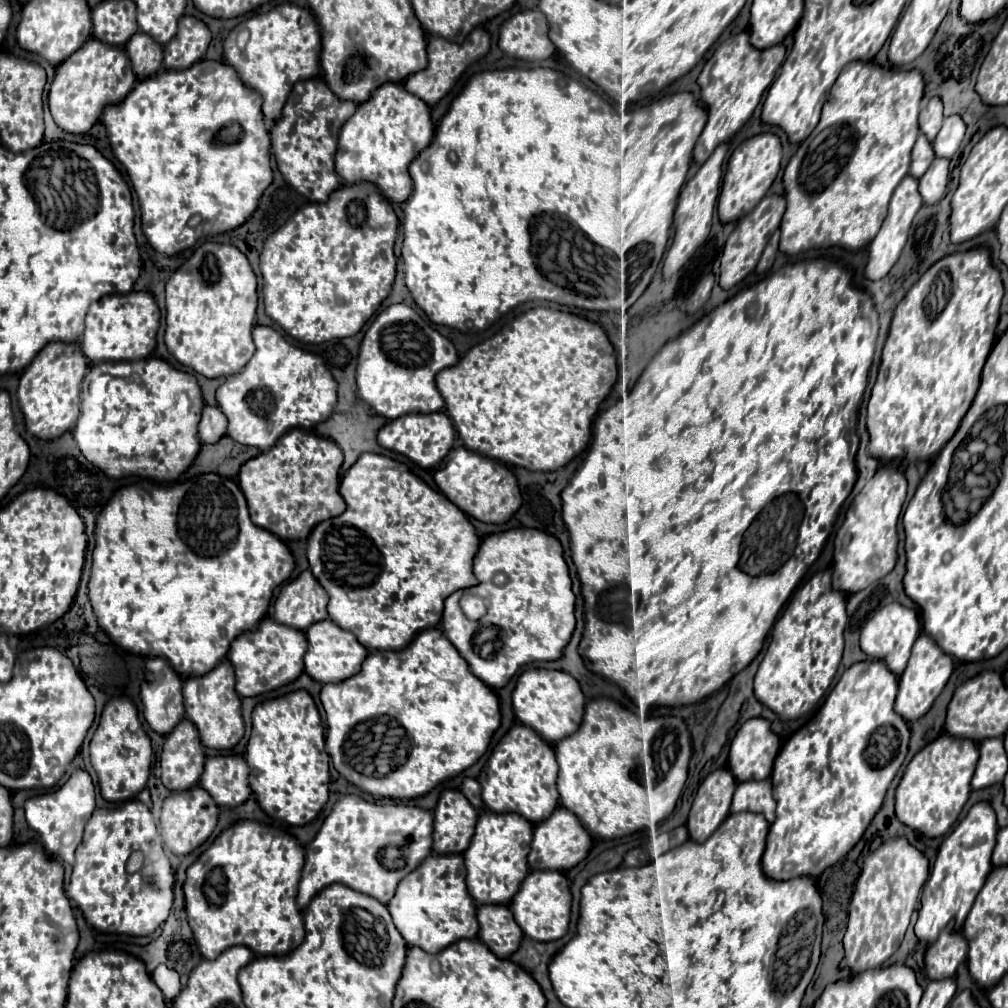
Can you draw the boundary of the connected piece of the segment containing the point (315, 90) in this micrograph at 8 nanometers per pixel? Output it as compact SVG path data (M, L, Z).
M320 77L298 81L282 109L282 117L270 131L272 155L284 179L308 201L326 201L328 195L342 185L334 171L334 153L340 127L356 111L354 101L338 99Z

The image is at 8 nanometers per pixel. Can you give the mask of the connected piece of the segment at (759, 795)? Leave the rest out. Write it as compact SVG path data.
M770 779L764 781L742 781L736 785L734 799L732 799L732 813L740 811L754 811L762 813L768 823L774 821L776 801L772 797L772 783Z

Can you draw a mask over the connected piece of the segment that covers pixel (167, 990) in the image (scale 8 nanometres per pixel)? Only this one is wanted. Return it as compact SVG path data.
M160 963L154 971L152 971L152 979L154 979L154 983L160 987L160 991L164 993L164 997L168 999L168 1001L172 1001L178 993L180 993L180 979L178 979L178 973L172 969L172 967L168 967L166 963Z

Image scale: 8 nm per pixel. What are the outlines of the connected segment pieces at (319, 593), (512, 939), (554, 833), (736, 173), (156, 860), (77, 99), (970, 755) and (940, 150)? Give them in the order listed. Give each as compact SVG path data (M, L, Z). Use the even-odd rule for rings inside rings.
M310 569L282 587L274 601L274 619L282 625L306 631L312 623L328 617L328 593Z
M480 905L476 919L480 923L480 941L490 947L490 951L502 959L510 957L520 945L522 931L514 921L510 907L506 905Z
M558 805L550 817L546 817L544 821L534 825L534 833L532 833L532 849L528 853L528 863L532 869L556 869L556 871L566 871L570 867L574 867L576 863L580 863L586 855L588 849L592 845L592 837L590 833L584 829L584 825L576 819L576 815L572 815L572 811L568 811L566 807Z
M774 133L754 135L746 139L730 155L726 173L724 173L724 181L722 181L722 189L720 189L720 197L718 197L718 217L722 223L738 221L748 211L752 211L752 207L756 207L756 203L766 195L772 181L776 179L776 173L780 169L780 159L782 159L780 139Z
M128 799L128 801L122 801L122 803L108 807L108 809L106 807L94 809L92 819L86 825L84 839L82 839L80 847L76 849L76 863L74 863L74 869L70 875L70 885L66 889L68 897L84 913L86 921L96 931L104 931L104 933L150 935L164 923L164 919L168 919L168 911L170 911L172 899L174 899L172 887L174 887L172 865L160 847L160 837L158 837L150 809L138 799ZM136 849L140 849L144 853L146 861L144 861L144 867L140 871L130 875L126 871L126 861L128 861L130 853Z
M88 39L80 51L74 51L56 67L56 77L48 91L48 107L56 125L68 133L86 133L108 103L118 103L134 87L136 75L122 47L112 47L98 39Z
M944 733L928 743L912 757L900 785L896 787L896 817L904 825L928 837L940 837L948 833L972 791L970 779L976 759L978 745L972 739L960 739Z
M960 115L946 117L940 133L936 135L936 139L932 143L936 157L950 159L958 151L962 139L964 139L964 133L966 133L966 123L962 121Z

